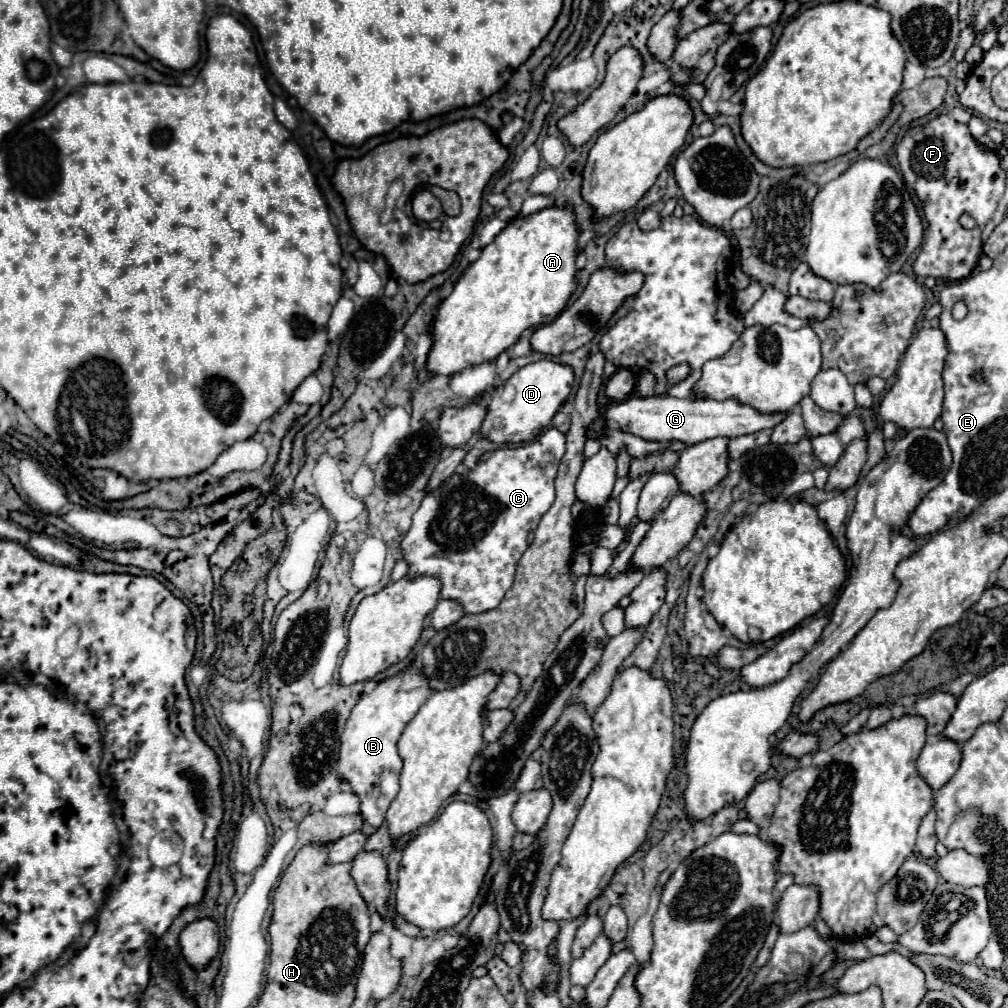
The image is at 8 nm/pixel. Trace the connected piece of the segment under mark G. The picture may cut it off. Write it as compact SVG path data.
M636 395L622 403L612 403L606 411L606 419L618 425L622 431L632 433L642 439L652 441L680 441L694 445L712 437L742 437L762 429L772 429L786 419L786 413L760 413L758 409L740 403L738 399L676 399L676 397L648 397L640 399Z

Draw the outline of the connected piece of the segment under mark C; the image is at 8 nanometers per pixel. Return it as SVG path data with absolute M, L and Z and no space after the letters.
M558 429L540 433L532 443L520 447L502 447L484 453L476 467L464 475L452 475L422 501L414 513L412 527L402 539L402 553L410 565L408 575L438 575L442 579L442 599L458 601L466 613L484 613L496 609L514 583L520 557L528 547L528 533L534 531L542 515L554 503L554 479L564 455L566 435Z

